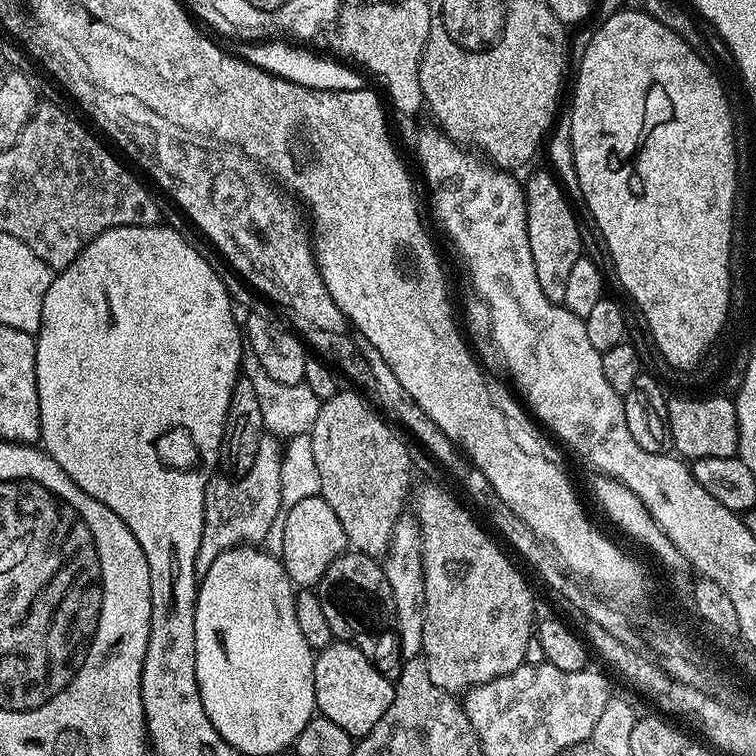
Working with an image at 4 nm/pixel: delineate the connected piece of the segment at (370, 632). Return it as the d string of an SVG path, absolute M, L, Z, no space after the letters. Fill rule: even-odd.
M346 550L334 562L330 562L330 570L322 574L320 583L315 585L316 596L322 602L322 610L326 614L326 622L330 622L330 630L337 641L352 644L372 663L387 680L396 681L400 673L402 657L400 655L400 639L396 625L394 610L394 594L390 594L390 582L386 582L383 567L373 557L364 552Z

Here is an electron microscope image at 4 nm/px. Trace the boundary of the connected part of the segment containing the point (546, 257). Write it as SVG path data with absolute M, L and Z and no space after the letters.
M551 171L536 172L523 185L526 202L526 234L530 234L530 254L534 254L534 270L538 273L538 286L550 302L563 304L566 282L574 262L582 255L578 222L559 179Z

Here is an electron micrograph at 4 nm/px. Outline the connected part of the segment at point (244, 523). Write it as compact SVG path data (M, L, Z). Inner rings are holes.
M266 434L258 442L258 454L254 454L254 466L245 476L229 478L224 474L213 475L206 486L204 499L204 521L202 542L198 546L197 573L210 570L214 558L231 548L263 545L282 502L282 458L284 450L281 441Z

